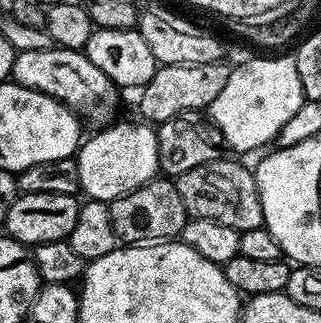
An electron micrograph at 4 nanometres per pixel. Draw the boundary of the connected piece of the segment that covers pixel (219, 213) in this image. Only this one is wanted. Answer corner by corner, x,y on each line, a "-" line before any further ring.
215,159
200,163
200,167
192,167
192,171
184,171
184,175
177,177
176,184
180,199
184,199
184,207
191,218
224,223
224,227
232,227
238,234
263,228
264,211
256,179
253,172
249,168
245,169
240,162

